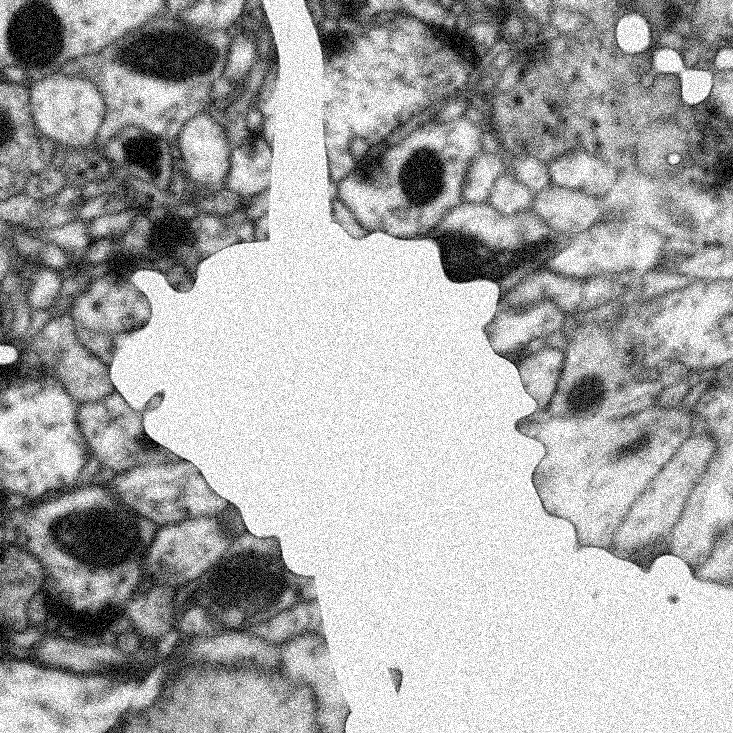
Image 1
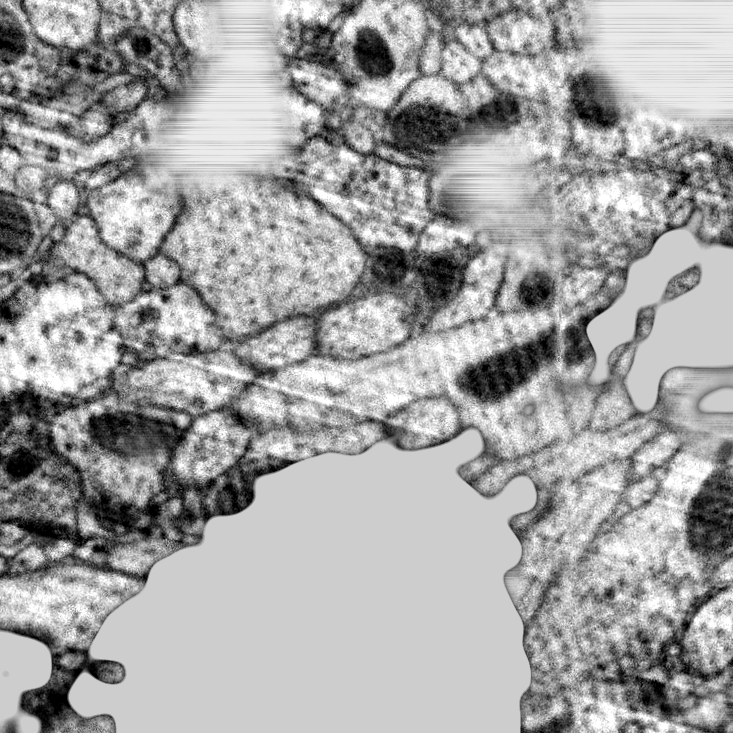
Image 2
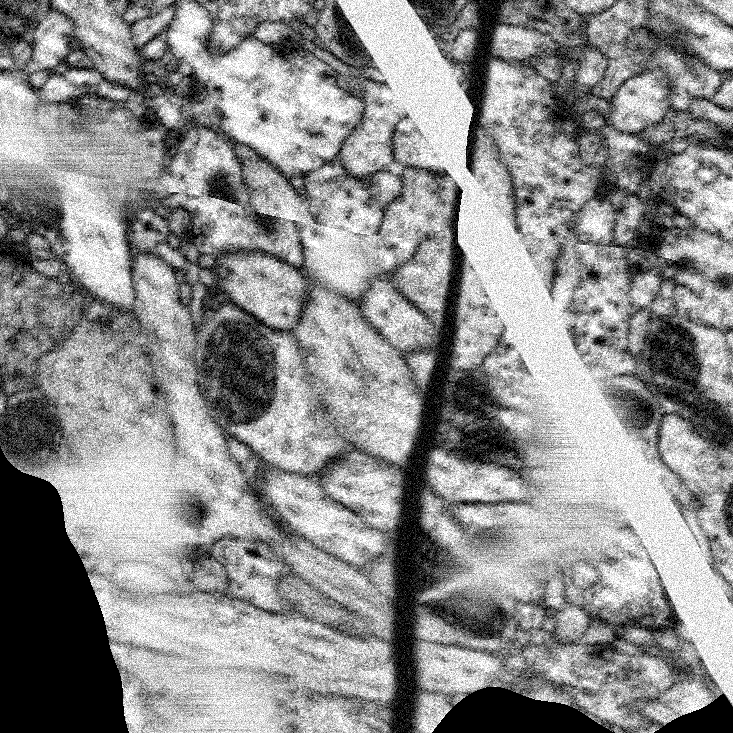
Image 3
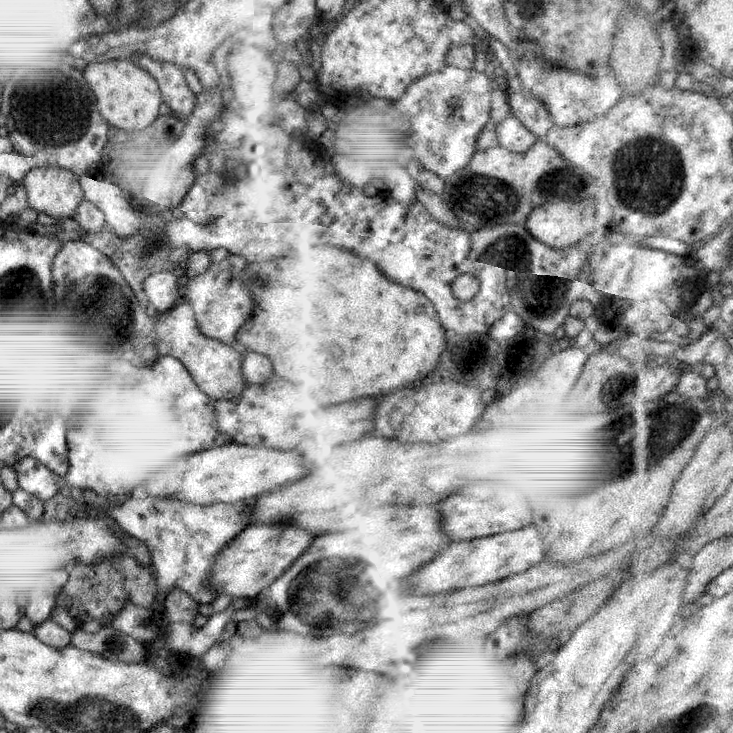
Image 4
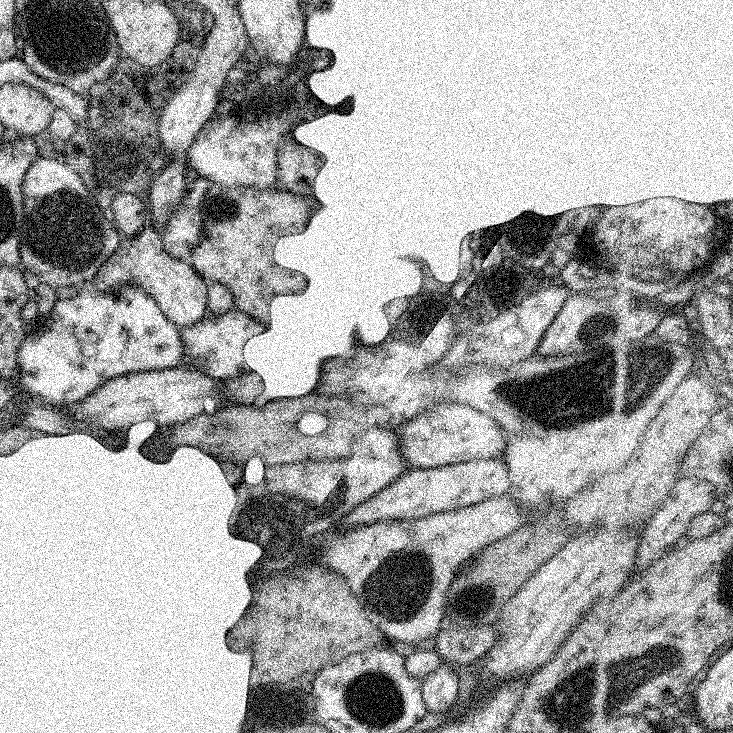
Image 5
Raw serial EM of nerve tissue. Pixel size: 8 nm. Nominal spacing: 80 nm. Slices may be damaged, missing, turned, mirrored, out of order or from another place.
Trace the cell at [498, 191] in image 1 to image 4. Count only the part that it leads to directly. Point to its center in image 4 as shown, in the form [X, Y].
[514, 136]

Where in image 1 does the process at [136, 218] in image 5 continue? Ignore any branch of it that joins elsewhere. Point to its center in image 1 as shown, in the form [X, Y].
[45, 290]

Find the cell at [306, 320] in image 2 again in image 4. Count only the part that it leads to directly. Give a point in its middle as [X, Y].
[337, 425]

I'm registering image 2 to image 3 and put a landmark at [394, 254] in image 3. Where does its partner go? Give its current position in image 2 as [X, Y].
[208, 325]

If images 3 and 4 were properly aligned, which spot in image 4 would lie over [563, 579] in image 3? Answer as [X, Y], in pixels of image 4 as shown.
[672, 343]

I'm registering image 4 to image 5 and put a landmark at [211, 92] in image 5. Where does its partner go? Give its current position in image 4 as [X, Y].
[198, 156]

